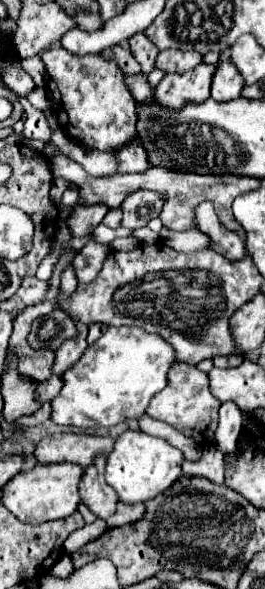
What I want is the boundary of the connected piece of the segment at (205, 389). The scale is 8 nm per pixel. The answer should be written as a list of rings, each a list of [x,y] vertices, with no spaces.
[[[175,362],[169,370],[167,376],[167,386],[153,396],[147,414],[155,420],[167,422],[169,426],[177,428],[185,436],[201,436],[201,446],[211,446],[213,444],[213,432],[217,428],[217,410],[219,410],[219,400],[209,392],[209,378],[205,372],[197,370],[191,364],[181,364]]]

